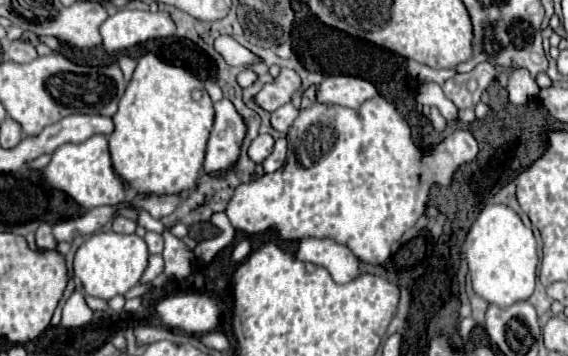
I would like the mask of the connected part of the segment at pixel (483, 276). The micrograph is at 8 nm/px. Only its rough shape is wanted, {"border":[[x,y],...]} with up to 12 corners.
{"border":[[503,204],[465,240],[473,290],[509,308],[535,290],[537,242]]}

